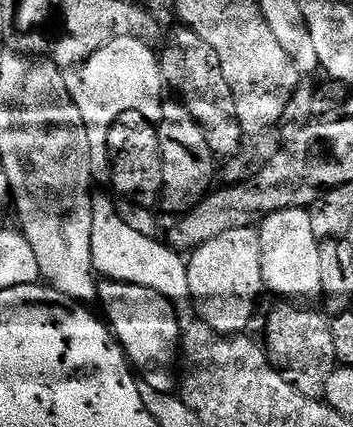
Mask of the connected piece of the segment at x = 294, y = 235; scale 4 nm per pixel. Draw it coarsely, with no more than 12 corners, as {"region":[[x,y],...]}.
{"region":[[308,209],[260,222],[264,289],[319,298],[321,242]]}

